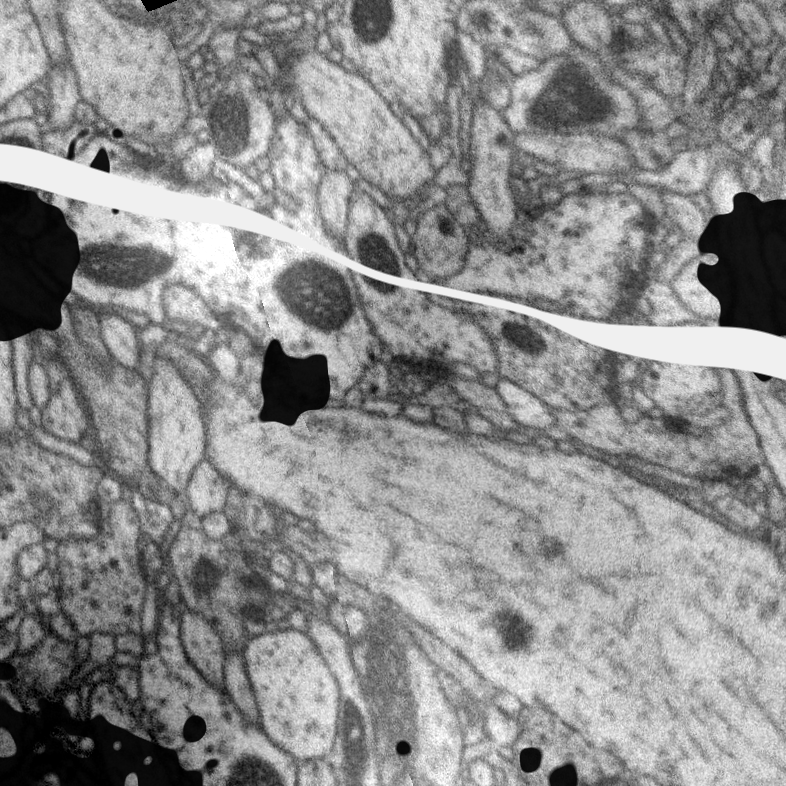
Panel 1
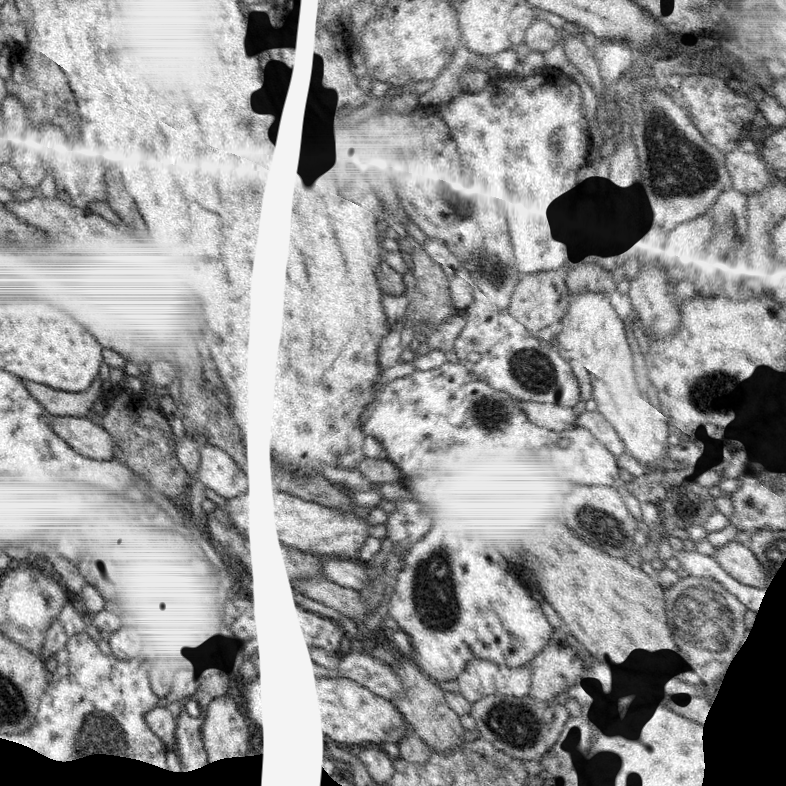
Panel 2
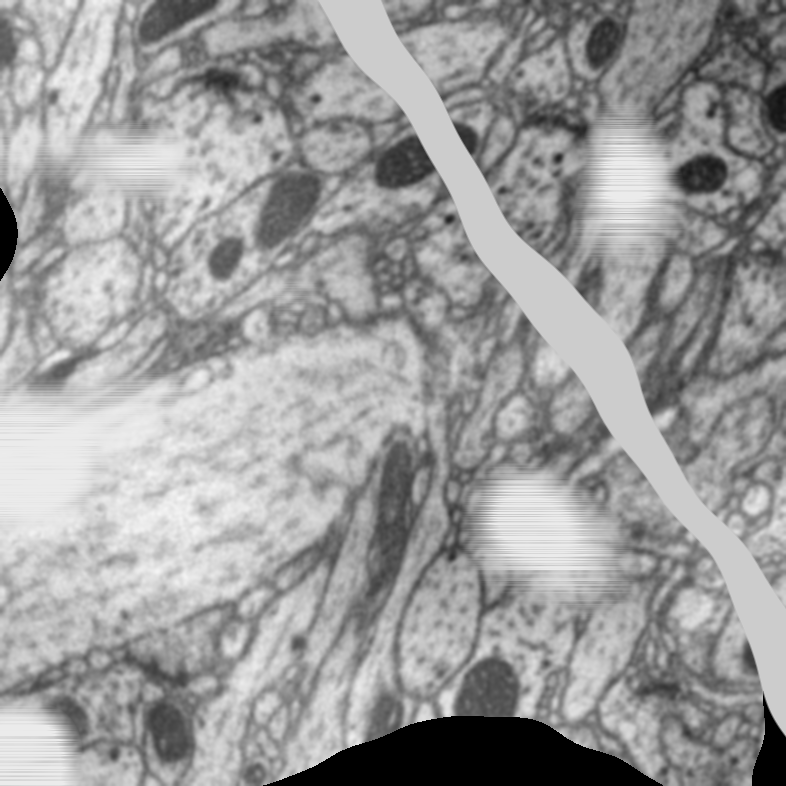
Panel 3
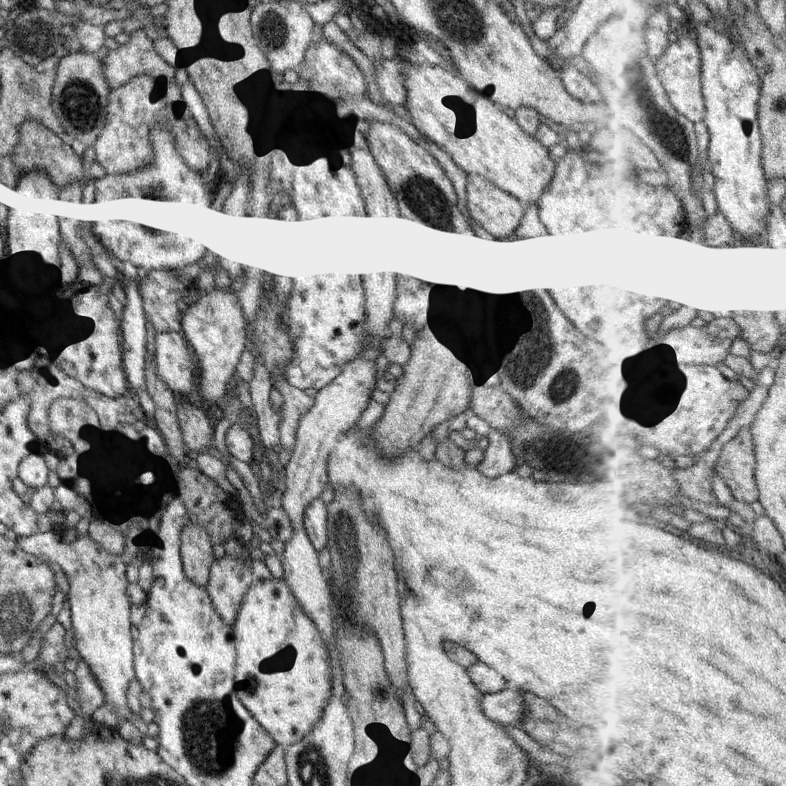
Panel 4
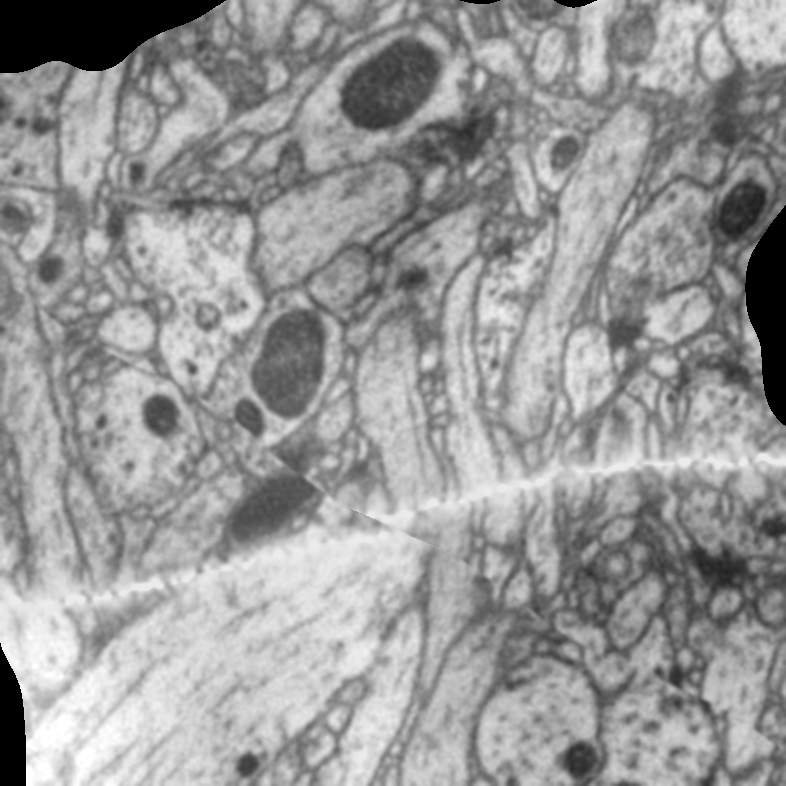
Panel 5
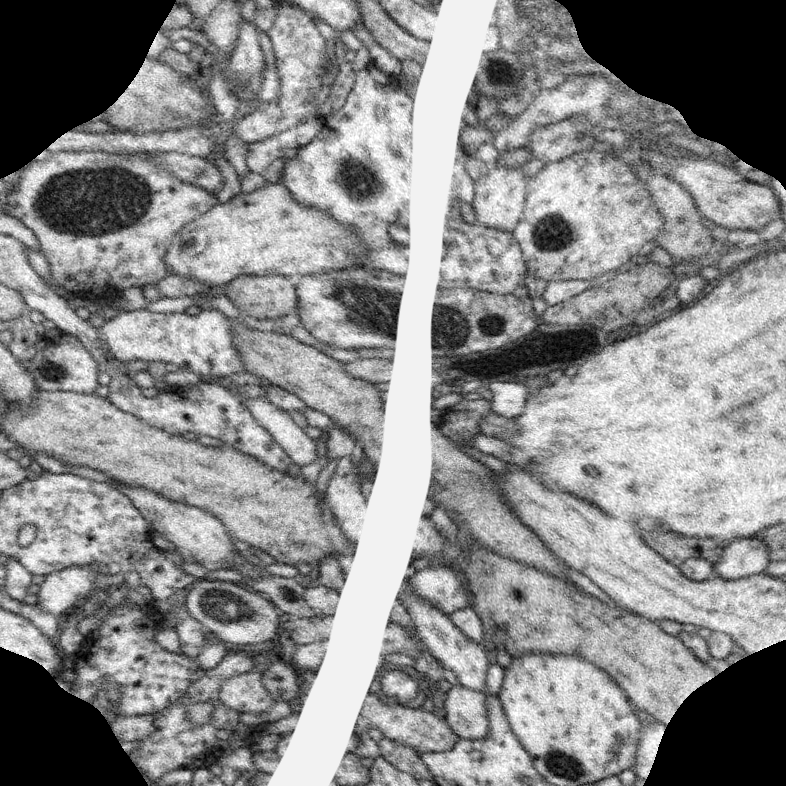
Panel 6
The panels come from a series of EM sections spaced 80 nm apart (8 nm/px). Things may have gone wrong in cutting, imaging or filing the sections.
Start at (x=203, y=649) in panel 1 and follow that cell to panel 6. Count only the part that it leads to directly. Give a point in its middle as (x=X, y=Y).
(x=421, y=732)

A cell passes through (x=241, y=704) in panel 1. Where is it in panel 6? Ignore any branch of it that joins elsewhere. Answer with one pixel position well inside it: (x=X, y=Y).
(x=465, y=713)

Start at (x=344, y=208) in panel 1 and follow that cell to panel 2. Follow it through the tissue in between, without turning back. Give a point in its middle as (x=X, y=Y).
(x=556, y=419)

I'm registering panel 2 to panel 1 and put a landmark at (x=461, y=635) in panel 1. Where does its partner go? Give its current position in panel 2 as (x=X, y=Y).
(x=161, y=224)

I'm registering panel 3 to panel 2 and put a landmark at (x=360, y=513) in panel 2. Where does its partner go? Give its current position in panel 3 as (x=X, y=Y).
(x=613, y=254)

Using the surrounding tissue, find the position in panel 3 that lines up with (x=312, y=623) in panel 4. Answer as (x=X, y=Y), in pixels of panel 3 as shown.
(x=415, y=572)

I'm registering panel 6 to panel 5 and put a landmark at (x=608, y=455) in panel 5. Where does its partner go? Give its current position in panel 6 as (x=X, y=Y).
(x=249, y=610)

